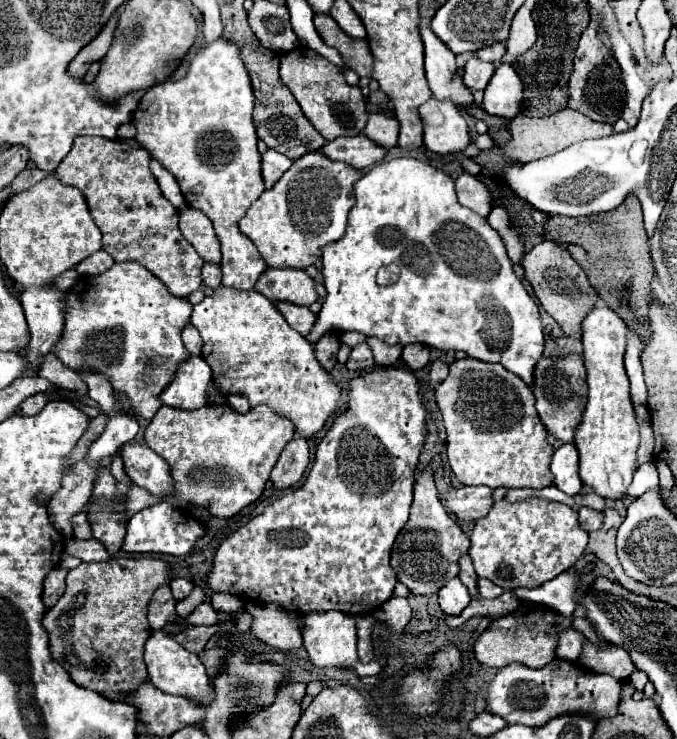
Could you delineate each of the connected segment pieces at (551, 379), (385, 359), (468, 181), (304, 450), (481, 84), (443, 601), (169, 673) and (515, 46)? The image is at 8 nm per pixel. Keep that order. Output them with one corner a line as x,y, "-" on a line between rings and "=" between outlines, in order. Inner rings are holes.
570,352
560,358
540,358
534,368
534,382
530,388
536,398
538,416
548,434
554,434
560,442
574,442
574,426
582,420
588,388
582,356
=
368,338
366,342
368,342
368,346
370,346
372,352
374,352
376,364
382,366
382,368
388,368
388,366
396,364
396,360
400,358
400,352
402,352
402,346
400,346
400,344
388,346
388,344
384,344
384,342
376,340
376,338
=
468,172
456,176
454,180
456,184
456,196
458,196
458,202
474,212
478,212
480,216
488,216
492,206
490,206
490,194
486,190
486,186
476,180
474,176
470,176
=
296,436
294,440
290,440
276,466
272,468
272,474
270,474
270,480
274,482
276,488
288,488
288,486
294,486
306,472
306,466
310,462
310,452
308,452
308,444
304,438
=
472,56
464,66
464,84
470,90
484,90
488,80
492,78
496,66
490,62
482,62
478,56
=
452,578
452,580
448,580
448,582
440,588
440,592
438,592
438,602
440,602
440,608
442,608
446,614
458,616
458,614
470,604
468,588
466,588
458,578
=
152,632
150,640
146,642
146,648
144,648
144,662
148,666
150,682
158,690
162,690
166,694
174,694
174,696
184,696
188,700
194,700
200,706
210,704
210,700
214,698
214,690
210,686
210,680
206,676
206,670
202,666
200,658
196,654
188,652
186,648
182,648
166,632
=
522,6
512,20
506,50
512,56
518,56
518,54
524,54
534,42
536,42
536,24
530,16
530,10
526,6

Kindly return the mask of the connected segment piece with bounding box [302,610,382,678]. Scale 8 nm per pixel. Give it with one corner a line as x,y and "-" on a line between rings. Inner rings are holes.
330,610
330,612
308,612
308,614
302,616
302,620
304,620
304,626
302,626
304,648
306,648
306,652
310,656
310,662
314,666
320,666
320,668
326,668
326,666
354,668
360,678
380,674
382,666
380,666
378,660
362,662
358,658
355,616

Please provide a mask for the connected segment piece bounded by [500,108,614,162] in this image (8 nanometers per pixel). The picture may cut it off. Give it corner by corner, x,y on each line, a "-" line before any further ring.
564,108
564,110
558,110
558,112
554,112
550,116
542,116
542,118
532,118
532,116
526,116
526,114
520,112
510,120
510,124
508,124
510,140
506,144
502,144
500,150
510,160
528,162
528,160
536,160
536,158
548,156
552,152
564,150
574,142
588,140
588,138
602,138
602,136
608,136
612,132
614,130
612,130
610,124
594,122
588,116
584,116
584,114
580,114
572,108

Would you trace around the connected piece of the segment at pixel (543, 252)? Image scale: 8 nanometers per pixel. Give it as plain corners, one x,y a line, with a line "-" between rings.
544,240
544,242
536,244
530,252
526,252
520,264
522,264
522,268
526,272
526,280
530,282
542,308
560,324
560,328
564,330
566,336
580,338
582,336
580,324
582,324
586,312
592,310
592,304
596,302
598,294
590,286
584,270
578,266
578,262
568,254
568,250
564,246

